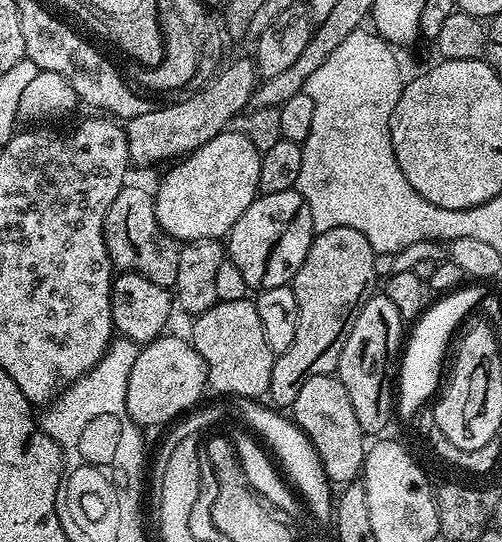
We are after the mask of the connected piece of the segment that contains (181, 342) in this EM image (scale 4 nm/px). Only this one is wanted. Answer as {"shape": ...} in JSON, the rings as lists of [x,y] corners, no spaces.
{"shape":[[[166,333],[138,350],[127,383],[127,413],[142,429],[169,425],[196,408],[204,391],[207,391],[207,376],[203,357],[199,357],[188,338]]]}

